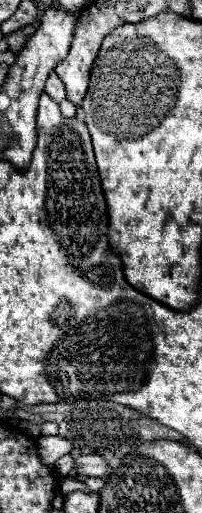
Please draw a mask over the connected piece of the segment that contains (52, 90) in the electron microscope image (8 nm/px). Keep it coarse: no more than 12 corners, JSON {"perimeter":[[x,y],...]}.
{"perimeter":[[55,71],[49,73],[45,93],[57,103],[65,99],[65,85]]}

